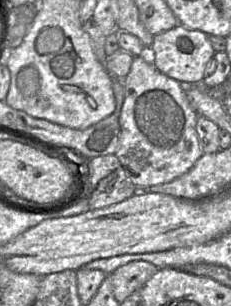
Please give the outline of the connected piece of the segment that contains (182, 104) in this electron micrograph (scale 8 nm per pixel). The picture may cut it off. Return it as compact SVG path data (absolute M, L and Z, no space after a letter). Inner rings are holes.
M148 56L135 57L124 79L119 146L115 153L126 179L137 189L146 189L187 173L204 154L196 132L198 117L180 82L160 73Z

